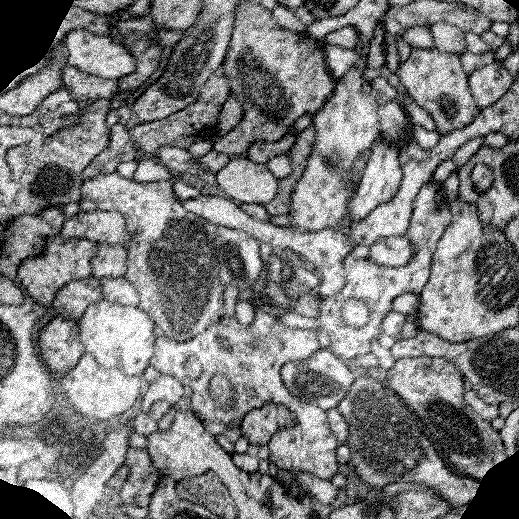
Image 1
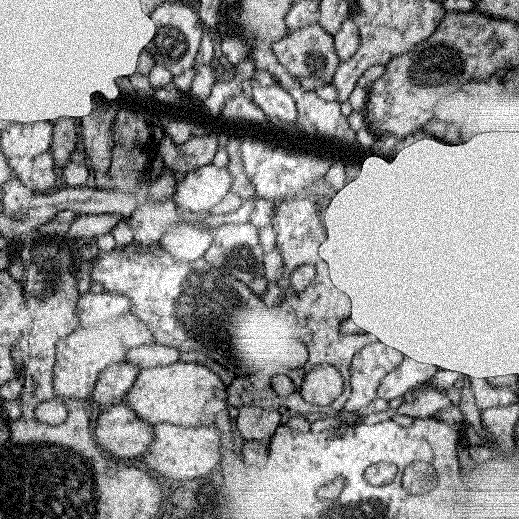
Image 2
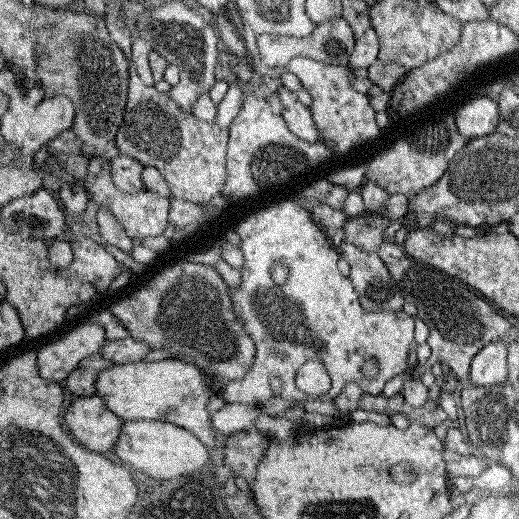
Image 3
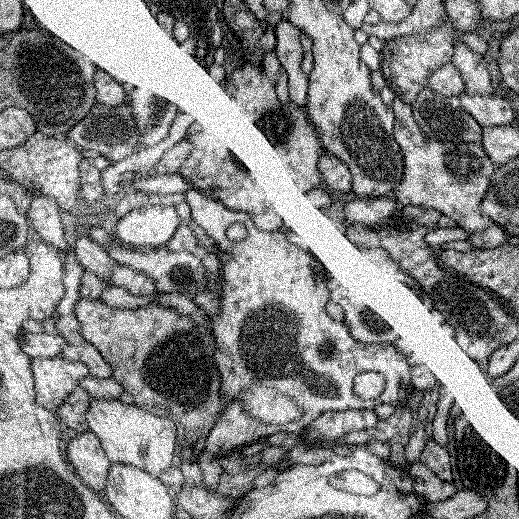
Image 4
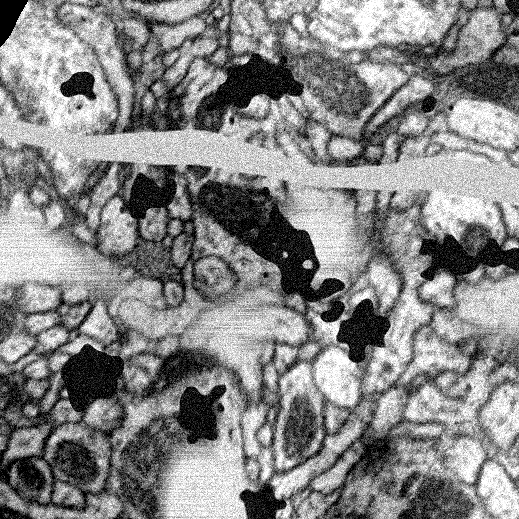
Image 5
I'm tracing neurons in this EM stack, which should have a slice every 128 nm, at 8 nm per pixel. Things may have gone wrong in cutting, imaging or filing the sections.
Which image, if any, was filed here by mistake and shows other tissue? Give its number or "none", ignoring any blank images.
none

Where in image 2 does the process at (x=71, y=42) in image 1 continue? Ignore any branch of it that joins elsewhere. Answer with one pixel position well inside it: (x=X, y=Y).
(x=32, y=138)

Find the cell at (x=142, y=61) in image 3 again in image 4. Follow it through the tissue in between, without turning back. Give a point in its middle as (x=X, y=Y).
(x=111, y=97)

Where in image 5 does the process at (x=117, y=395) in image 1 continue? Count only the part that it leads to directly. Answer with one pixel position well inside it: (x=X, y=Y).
(x=485, y=120)

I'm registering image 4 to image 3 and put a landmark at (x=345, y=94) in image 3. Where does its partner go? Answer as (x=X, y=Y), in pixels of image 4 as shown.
(x=342, y=46)

